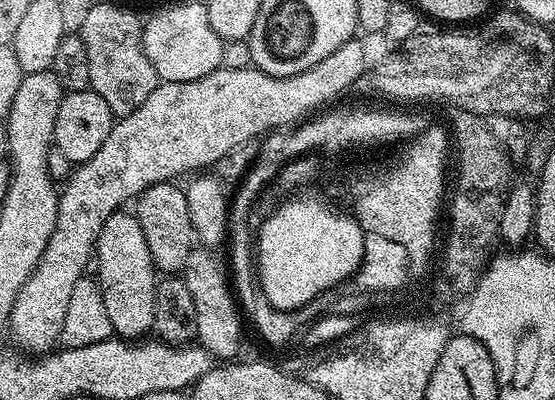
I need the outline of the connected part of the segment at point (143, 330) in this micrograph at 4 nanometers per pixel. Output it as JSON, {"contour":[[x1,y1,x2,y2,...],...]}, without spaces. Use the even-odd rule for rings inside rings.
{"contour":[[120,211,111,213,109,219,99,232,95,240,94,260,99,261,99,290,101,299,105,299,105,312,109,314,112,330,123,339,143,339,154,330,153,307,155,306,155,286,157,284,157,270,153,259,149,255,149,243,145,239,145,231,141,231,141,223,135,218,134,212]]}

